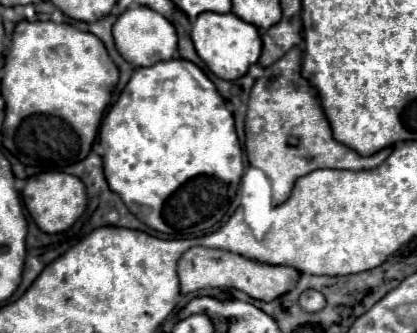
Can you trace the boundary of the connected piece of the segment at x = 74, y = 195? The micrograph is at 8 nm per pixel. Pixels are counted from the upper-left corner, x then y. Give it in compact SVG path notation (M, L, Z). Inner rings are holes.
M41 172L29 178L21 196L31 218L47 234L65 232L67 228L71 228L85 212L85 206L87 206L87 194L85 194L83 182L77 176L71 176L65 172Z

